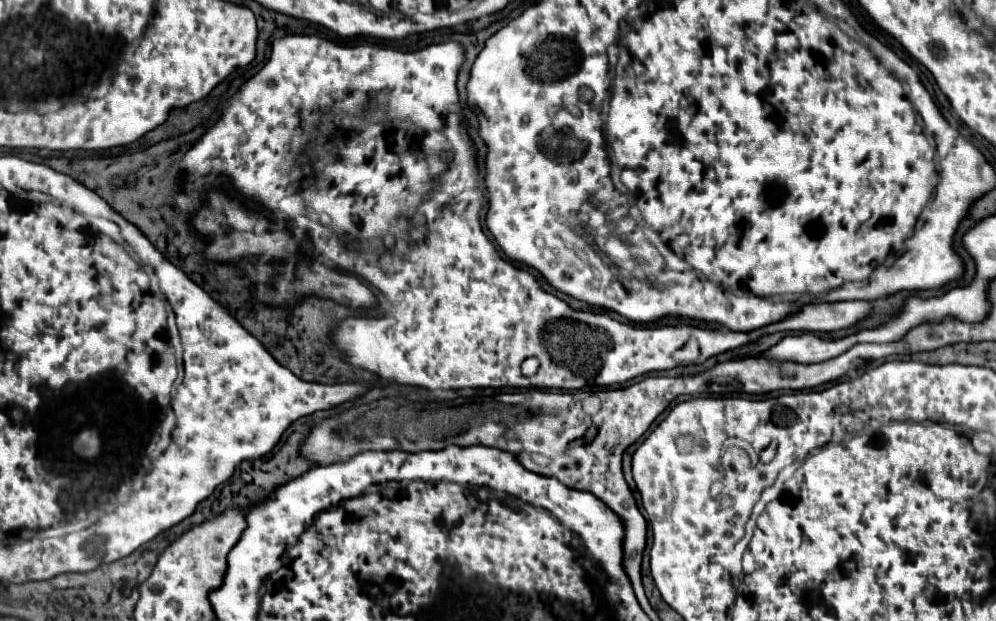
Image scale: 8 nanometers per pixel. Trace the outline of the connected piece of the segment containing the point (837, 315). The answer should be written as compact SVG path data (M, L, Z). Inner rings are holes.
M870 302L812 304L778 322L778 332L836 332L854 326L872 314Z

